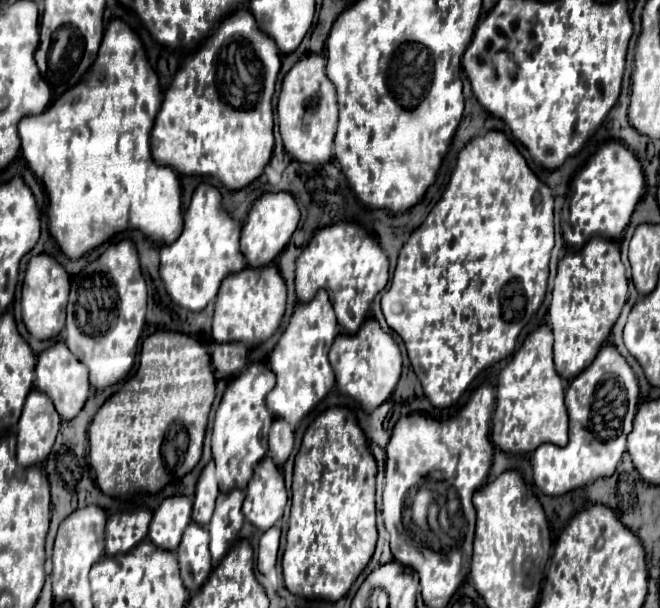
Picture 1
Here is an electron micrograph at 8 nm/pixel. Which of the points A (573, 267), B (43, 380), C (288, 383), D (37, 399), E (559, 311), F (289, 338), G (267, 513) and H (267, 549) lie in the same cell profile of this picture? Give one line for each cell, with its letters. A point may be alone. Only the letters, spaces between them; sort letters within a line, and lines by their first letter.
A E
B
C F
D
G
H

